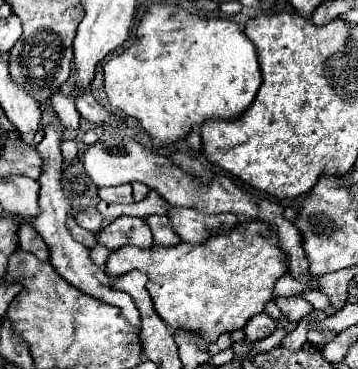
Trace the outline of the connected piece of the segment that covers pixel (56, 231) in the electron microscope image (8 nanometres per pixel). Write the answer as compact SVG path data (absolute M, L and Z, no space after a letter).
M45 127L45 139L37 145L37 151L39 155L43 155L43 175L39 177L39 185L41 185L41 191L39 191L39 207L41 207L41 213L39 217L33 217L29 223L37 229L37 233L45 239L45 243L49 245L49 251L51 251L51 265L55 267L55 271L67 281L71 283L73 287L77 287L79 291L103 301L103 303L109 303L109 305L115 305L121 309L121 315L131 323L131 327L135 327L135 333L139 335L139 309L135 307L133 299L123 293L123 291L117 291L113 289L113 281L111 277L105 275L105 271L101 267L97 267L91 259L89 259L89 249L83 247L81 243L77 243L71 233L67 231L65 227L65 219L71 211L71 205L69 205L69 199L63 191L63 185L61 185L61 175L63 175L63 157L61 157L61 149L59 149L59 143L61 143L61 137L55 129L51 127Z

